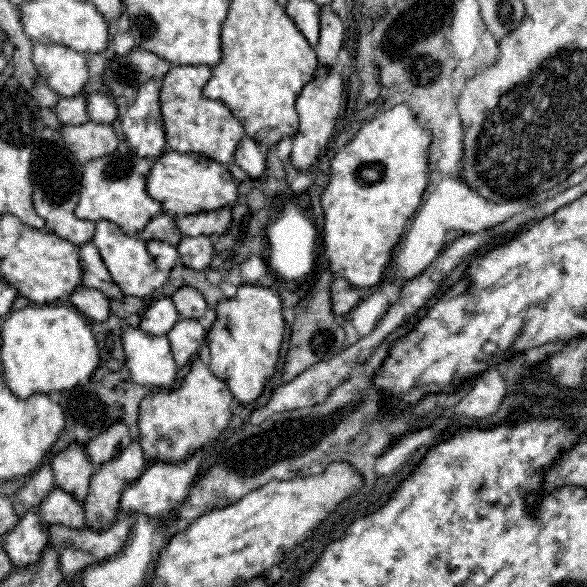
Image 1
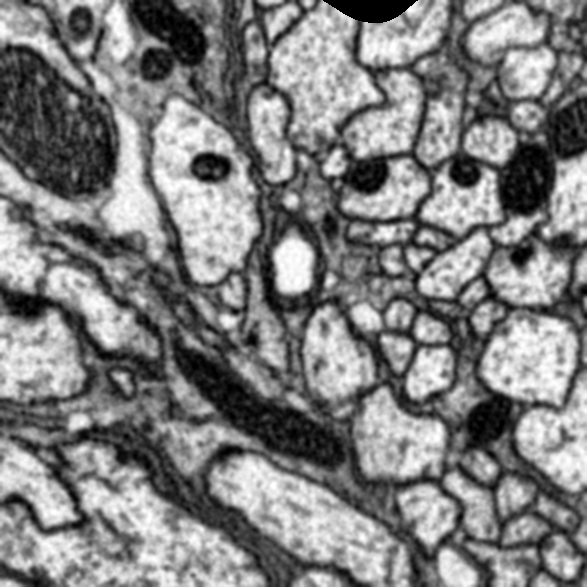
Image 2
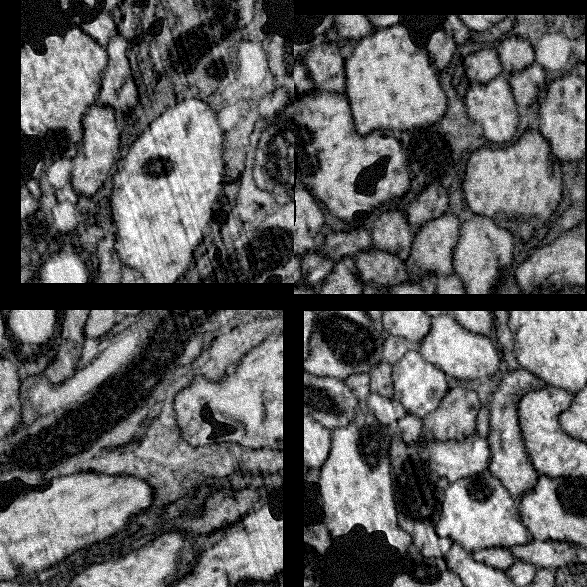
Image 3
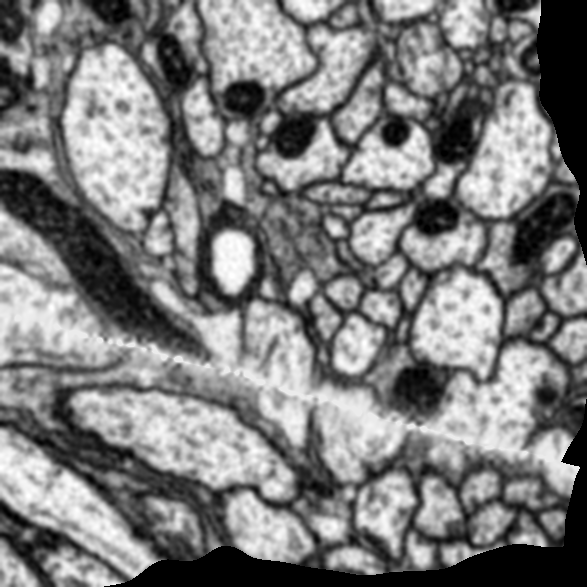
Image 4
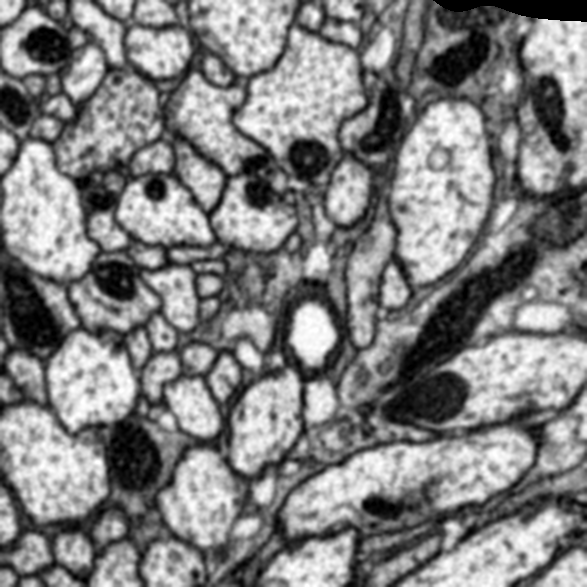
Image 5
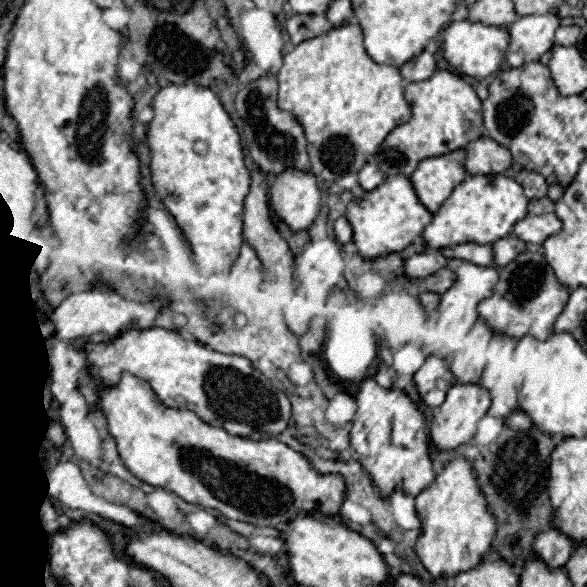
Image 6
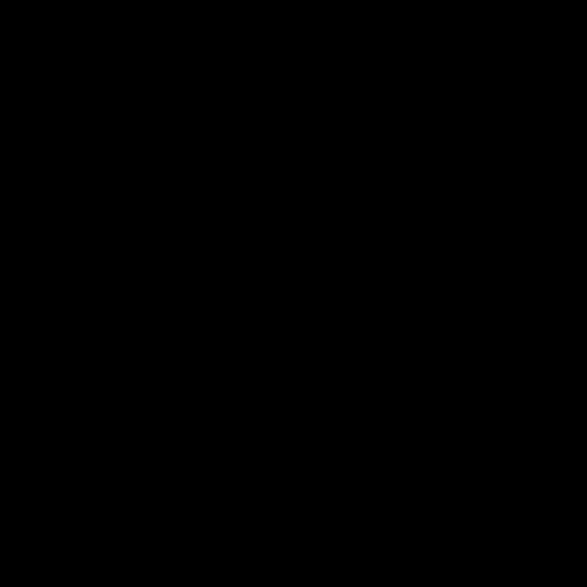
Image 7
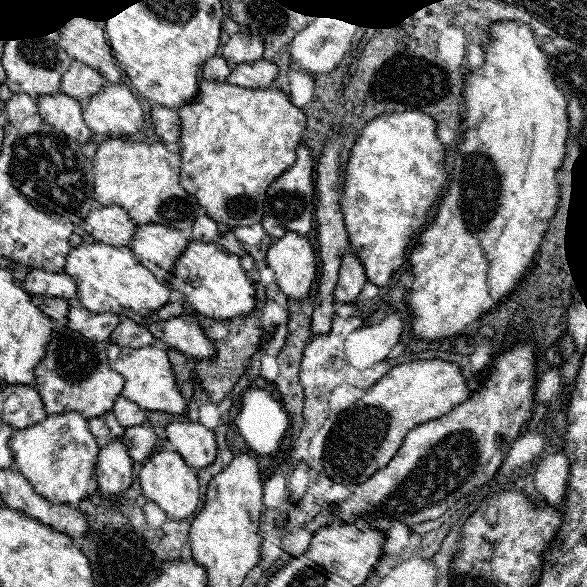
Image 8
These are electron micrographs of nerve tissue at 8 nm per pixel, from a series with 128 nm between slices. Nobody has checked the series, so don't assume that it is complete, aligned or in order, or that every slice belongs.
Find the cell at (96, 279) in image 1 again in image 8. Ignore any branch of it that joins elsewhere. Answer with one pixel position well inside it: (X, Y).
(126, 413)

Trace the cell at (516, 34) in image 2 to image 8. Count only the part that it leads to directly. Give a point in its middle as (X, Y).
(112, 112)

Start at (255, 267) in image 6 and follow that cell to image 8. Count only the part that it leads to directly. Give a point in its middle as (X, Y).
(346, 290)

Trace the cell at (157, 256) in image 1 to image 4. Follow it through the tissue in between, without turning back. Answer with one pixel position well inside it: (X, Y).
(349, 212)

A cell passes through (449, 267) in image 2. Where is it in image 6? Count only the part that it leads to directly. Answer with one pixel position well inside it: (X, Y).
(458, 312)

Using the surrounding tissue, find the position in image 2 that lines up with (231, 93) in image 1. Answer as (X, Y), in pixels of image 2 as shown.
(355, 93)

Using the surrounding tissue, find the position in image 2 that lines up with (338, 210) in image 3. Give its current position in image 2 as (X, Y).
(570, 497)

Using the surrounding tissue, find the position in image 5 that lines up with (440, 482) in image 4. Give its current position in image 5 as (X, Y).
(118, 527)

